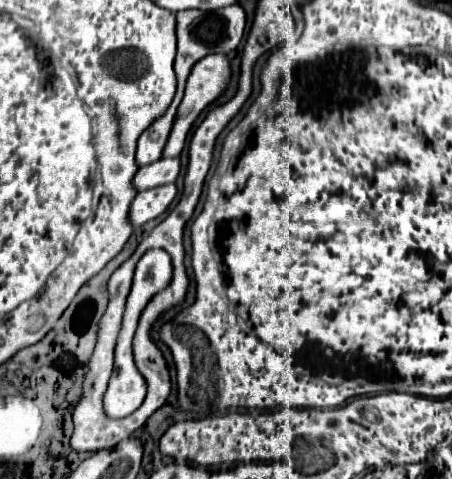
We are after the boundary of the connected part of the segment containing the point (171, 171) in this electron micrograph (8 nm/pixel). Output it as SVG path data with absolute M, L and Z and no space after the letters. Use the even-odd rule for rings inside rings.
M179 157L163 159L163 161L155 161L153 165L139 167L139 171L133 177L133 187L135 191L147 191L153 187L173 183L179 175L179 167L181 167Z

